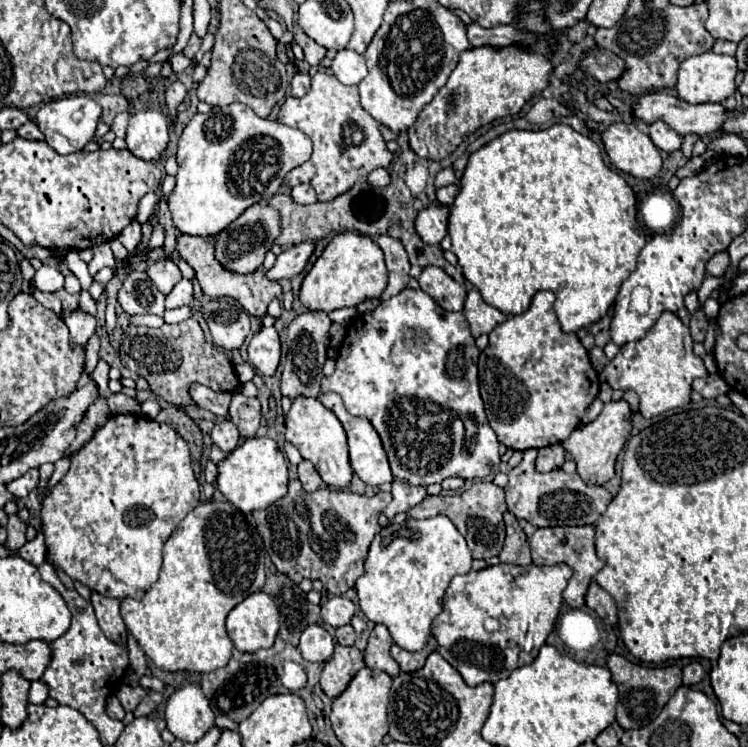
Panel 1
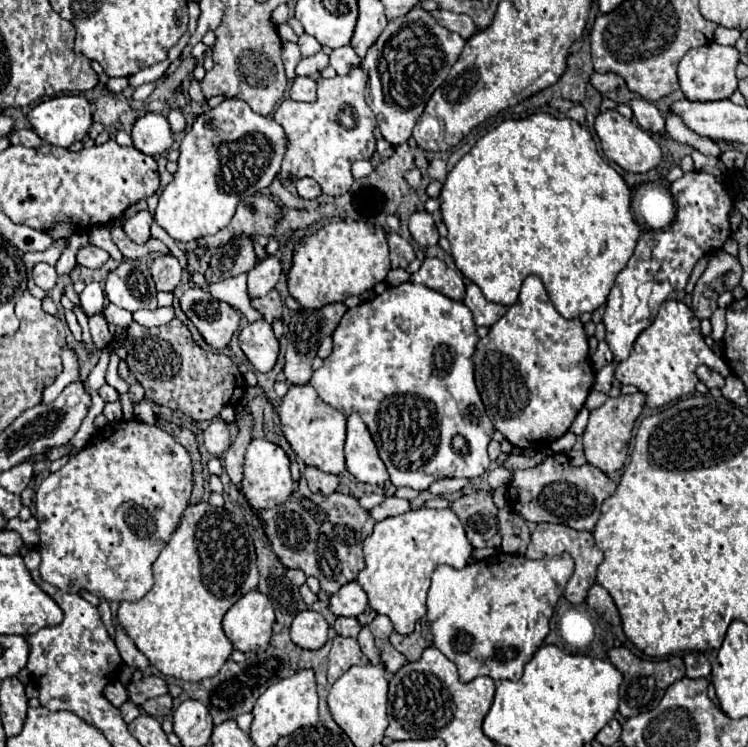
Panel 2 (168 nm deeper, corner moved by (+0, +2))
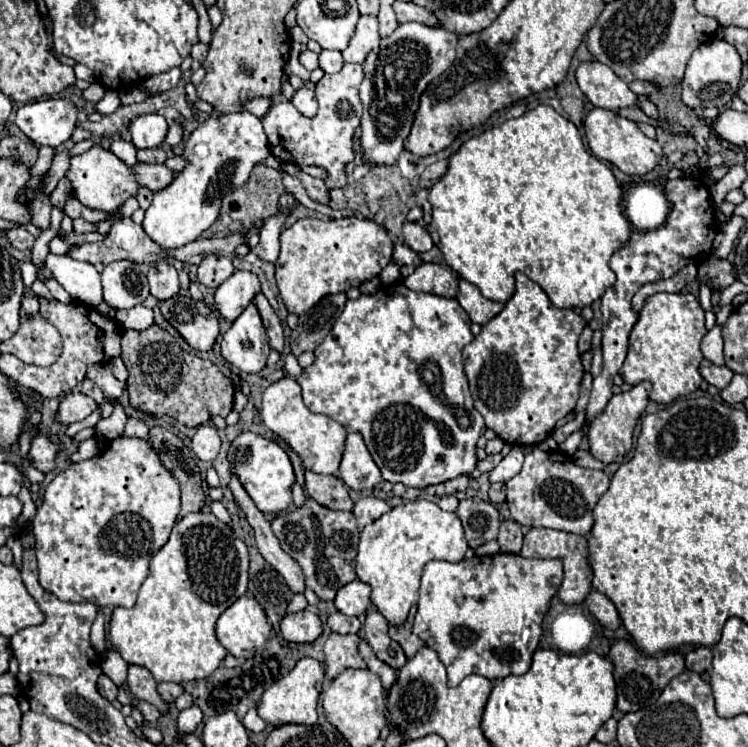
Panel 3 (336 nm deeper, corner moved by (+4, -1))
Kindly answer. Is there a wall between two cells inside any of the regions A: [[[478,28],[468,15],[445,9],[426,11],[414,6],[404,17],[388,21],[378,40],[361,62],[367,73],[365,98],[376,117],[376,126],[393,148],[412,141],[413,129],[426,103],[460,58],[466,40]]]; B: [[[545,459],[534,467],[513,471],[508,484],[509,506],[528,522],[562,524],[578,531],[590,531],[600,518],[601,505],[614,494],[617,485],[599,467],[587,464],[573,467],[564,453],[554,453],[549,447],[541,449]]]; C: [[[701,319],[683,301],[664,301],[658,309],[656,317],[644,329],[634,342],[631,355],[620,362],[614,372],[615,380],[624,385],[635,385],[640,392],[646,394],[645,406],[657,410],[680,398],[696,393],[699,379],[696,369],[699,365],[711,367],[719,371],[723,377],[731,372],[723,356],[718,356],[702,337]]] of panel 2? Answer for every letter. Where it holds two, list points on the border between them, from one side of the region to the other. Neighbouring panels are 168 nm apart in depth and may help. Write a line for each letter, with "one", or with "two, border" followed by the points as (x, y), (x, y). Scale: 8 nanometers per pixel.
A: two, border (429, 11), (428, 13), (437, 22), (449, 30), (457, 32), (465, 40)
B: one
C: one

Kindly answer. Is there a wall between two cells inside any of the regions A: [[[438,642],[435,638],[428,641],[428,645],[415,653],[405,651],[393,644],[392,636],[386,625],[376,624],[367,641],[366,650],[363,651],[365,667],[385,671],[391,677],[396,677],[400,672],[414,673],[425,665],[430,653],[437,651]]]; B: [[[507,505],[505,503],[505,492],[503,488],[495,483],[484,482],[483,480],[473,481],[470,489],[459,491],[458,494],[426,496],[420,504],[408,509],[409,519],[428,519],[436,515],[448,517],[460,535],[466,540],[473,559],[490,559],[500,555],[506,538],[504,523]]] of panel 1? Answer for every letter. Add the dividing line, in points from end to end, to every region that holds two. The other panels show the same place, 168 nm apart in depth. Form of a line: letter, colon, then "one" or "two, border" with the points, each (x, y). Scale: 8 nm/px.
A: two, border (393, 644), (389, 648), (390, 656), (401, 671)
B: one

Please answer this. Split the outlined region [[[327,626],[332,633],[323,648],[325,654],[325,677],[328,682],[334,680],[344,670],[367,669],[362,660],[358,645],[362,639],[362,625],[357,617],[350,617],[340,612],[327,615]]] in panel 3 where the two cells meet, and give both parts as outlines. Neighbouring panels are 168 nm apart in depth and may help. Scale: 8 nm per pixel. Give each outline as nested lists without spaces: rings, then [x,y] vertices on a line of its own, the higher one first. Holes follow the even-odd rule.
[[[340,612],[327,616],[327,626],[331,628],[332,633],[346,635],[362,632],[362,625],[357,617],[346,616]]]
[[[331,633],[325,642],[323,654],[325,654],[325,677],[328,682],[334,680],[344,670],[367,669],[366,662],[362,660],[358,651],[362,634],[336,634]]]

